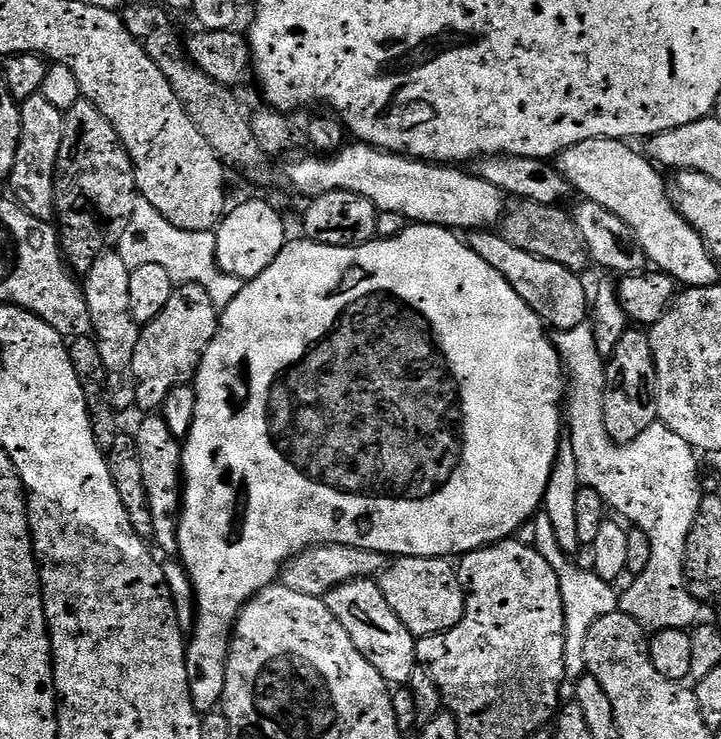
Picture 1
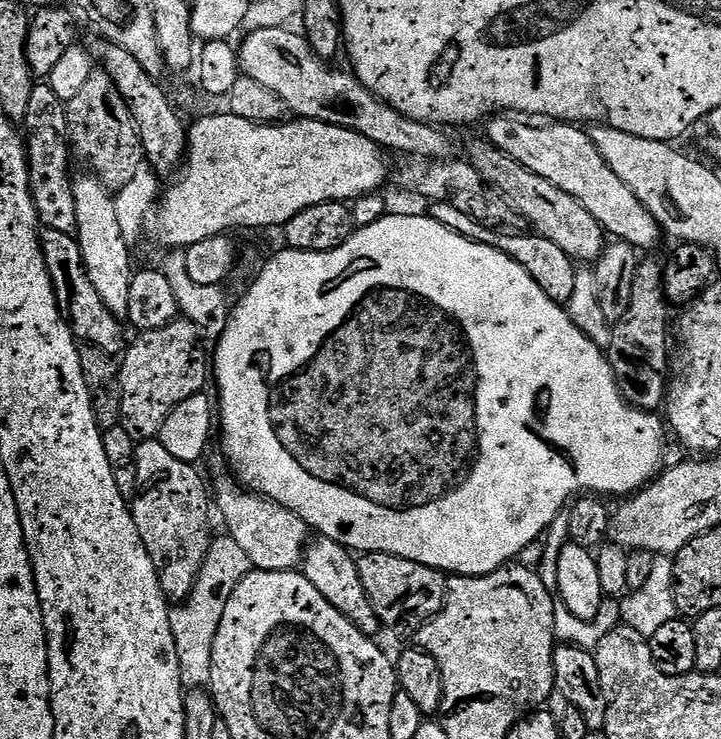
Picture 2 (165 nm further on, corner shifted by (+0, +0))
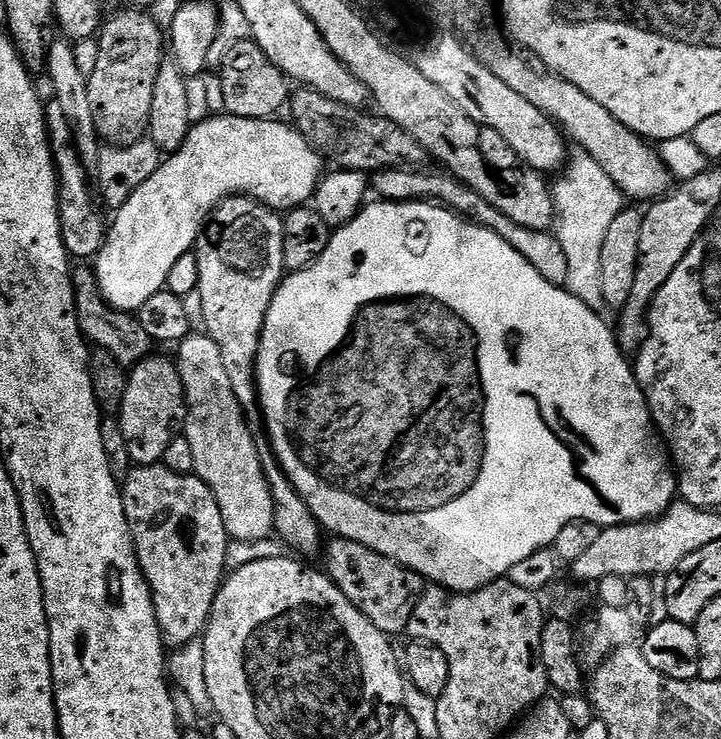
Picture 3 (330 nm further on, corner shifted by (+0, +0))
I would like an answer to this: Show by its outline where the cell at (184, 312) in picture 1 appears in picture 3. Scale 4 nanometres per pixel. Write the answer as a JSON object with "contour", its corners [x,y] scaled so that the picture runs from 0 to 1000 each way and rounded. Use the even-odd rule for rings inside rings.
{"contour":[[[212,479],[187,494],[178,503],[175,533],[164,559],[169,593],[175,593],[175,609],[184,629],[223,627],[236,598],[254,581],[259,559],[255,524],[243,486],[233,483],[232,487],[227,482]]]}

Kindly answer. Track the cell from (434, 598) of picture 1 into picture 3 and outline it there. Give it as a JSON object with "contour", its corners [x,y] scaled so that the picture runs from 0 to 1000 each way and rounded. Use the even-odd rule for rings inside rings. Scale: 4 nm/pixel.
{"contour":[[[460,728],[456,736],[454,732],[447,747],[448,758],[452,778],[474,804],[480,804],[480,809],[485,809],[485,815],[491,815],[491,820],[497,820],[497,825],[502,825],[502,831],[508,831],[508,836],[513,836],[513,842],[519,842],[519,847],[524,847],[524,853],[545,858],[564,851],[569,831],[574,831],[574,820],[580,820],[591,794],[588,781],[540,752],[476,728]]]}

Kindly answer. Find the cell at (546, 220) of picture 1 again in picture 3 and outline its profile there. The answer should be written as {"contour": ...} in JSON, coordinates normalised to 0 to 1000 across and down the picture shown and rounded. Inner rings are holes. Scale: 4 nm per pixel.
{"contour":[[[416,116],[401,129],[397,142],[402,166],[431,192],[433,199],[444,207],[451,218],[462,217],[465,226],[485,233],[520,235],[534,227],[576,229],[587,217],[591,207],[587,198],[558,171],[541,165],[526,154],[509,157],[509,150],[487,146],[474,138],[463,138],[463,133],[452,133],[434,119]]]}

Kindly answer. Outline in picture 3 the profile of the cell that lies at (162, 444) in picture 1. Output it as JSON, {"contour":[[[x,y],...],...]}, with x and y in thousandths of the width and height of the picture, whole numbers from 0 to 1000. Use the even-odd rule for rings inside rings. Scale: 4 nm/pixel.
{"contour":[[[226,627],[196,628],[184,632],[178,643],[172,645],[169,651],[169,664],[172,667],[175,701],[183,719],[183,732],[189,740],[189,754],[194,762],[197,777],[208,793],[208,804],[214,815],[214,825],[219,836],[223,861],[239,874],[251,874],[264,870],[266,866],[277,866],[283,851],[288,847],[288,838],[297,820],[297,809],[302,804],[305,792],[309,790],[313,783],[313,744],[319,729],[316,719],[313,717],[313,706],[308,706],[308,690],[302,690],[302,679],[291,663],[291,658],[286,658],[286,652],[280,652],[270,641],[243,639],[241,636],[227,632]]]}

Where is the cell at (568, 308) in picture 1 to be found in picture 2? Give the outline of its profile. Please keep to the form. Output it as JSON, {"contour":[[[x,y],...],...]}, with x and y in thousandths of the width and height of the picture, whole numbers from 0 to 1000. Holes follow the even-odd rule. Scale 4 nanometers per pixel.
{"contour":[[[619,273],[599,276],[596,291],[601,298],[619,306],[624,313],[635,315],[637,319],[680,333],[685,338],[702,344],[709,352],[718,353],[730,365],[730,371],[735,371],[735,376],[741,376],[741,382],[746,382],[746,387],[752,387],[755,396],[771,411],[786,413],[791,398],[796,398],[800,359],[788,348],[785,338],[768,333],[768,327],[763,327],[763,322],[746,319],[736,311],[695,311],[669,306],[669,300],[657,300],[657,295],[652,295],[652,290],[641,290],[641,284],[634,284],[632,280],[624,279]]]}

